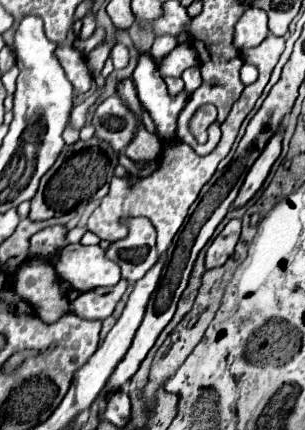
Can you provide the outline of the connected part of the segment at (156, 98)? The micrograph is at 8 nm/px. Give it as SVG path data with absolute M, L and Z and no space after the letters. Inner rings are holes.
M140 52L138 66L132 74L132 80L136 84L138 98L144 106L144 110L148 110L156 122L158 136L160 138L174 138L178 112L186 106L186 100L189 100L190 93L184 90L176 98L168 96L166 82L164 82L150 52Z

